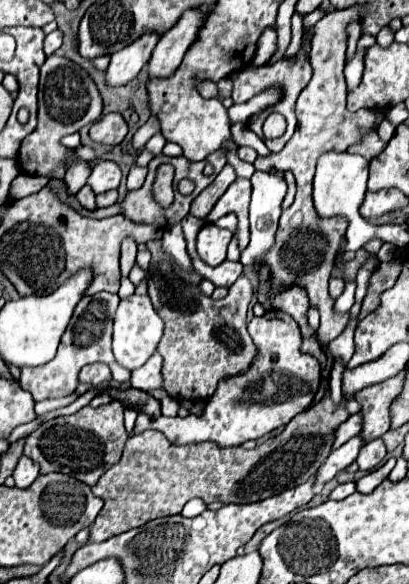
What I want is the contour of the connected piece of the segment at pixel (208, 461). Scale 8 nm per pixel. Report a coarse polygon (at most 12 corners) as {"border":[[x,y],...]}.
{"border":[[343,403],[253,449],[131,435],[93,493],[99,543],[193,497],[253,503],[305,483]]}

